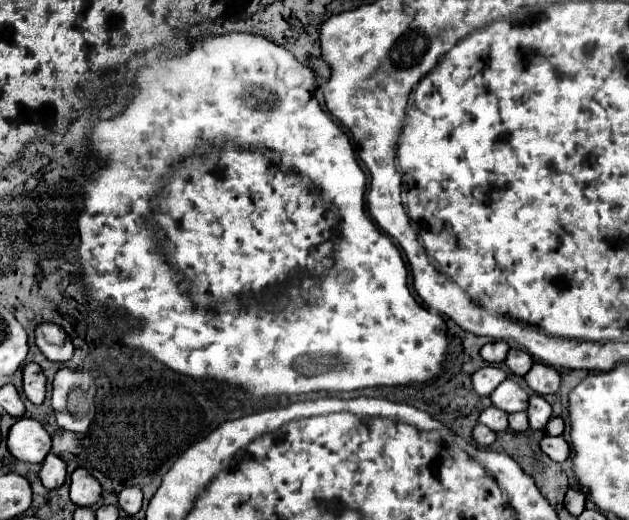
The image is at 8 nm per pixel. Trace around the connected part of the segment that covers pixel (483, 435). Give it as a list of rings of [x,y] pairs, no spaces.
[[[478,423],[478,425],[474,427],[472,437],[474,437],[474,441],[476,441],[480,447],[490,447],[490,445],[496,441],[496,433],[494,433],[492,429],[488,429],[486,425],[482,425],[482,423]]]

